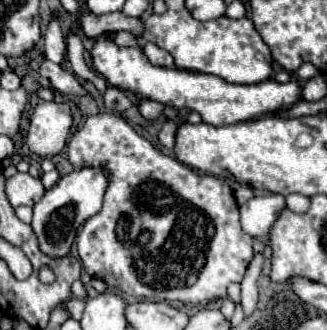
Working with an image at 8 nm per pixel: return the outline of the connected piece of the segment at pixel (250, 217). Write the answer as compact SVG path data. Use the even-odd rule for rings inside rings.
M280 194L254 196L246 204L240 206L240 222L242 230L252 238L258 238L264 244L262 252L262 274L270 274L272 268L272 246L270 246L270 230L278 220L280 212L286 208L286 198Z

